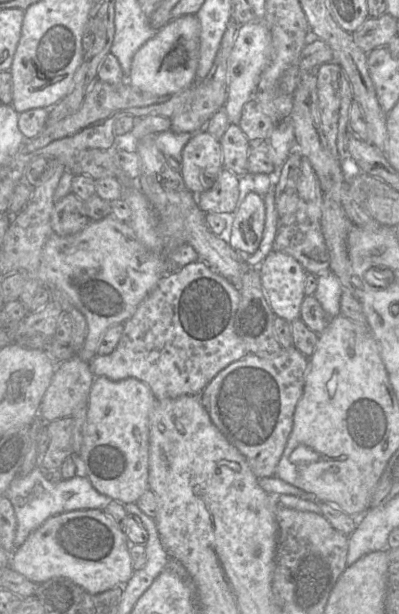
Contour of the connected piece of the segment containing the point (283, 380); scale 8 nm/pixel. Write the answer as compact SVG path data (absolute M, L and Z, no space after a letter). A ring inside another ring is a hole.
M294 346L282 347L272 355L246 354L221 370L200 393L200 401L213 424L239 452L245 456L257 478L275 476L293 427L295 407L302 396L308 358Z

